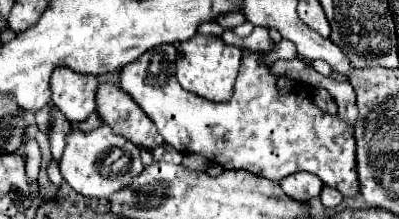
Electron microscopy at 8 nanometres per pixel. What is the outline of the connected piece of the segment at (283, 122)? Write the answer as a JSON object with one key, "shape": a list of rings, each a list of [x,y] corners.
{"shape":[[[175,44],[155,46],[137,58],[137,62],[123,66],[119,74],[119,86],[155,122],[163,140],[175,150],[203,154],[227,170],[243,168],[273,182],[295,172],[311,172],[343,196],[359,192],[353,130],[337,120],[337,116],[321,112],[313,104],[313,94],[307,86],[297,86],[285,96],[279,94],[277,76],[259,62],[259,54],[255,52],[243,56],[231,100],[223,104],[205,102],[205,98],[181,88],[175,78],[175,58]]]}

